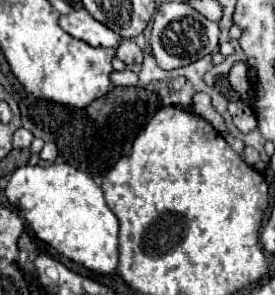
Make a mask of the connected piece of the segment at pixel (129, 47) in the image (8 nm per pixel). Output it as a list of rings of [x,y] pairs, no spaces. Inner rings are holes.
[[[123,39],[123,43],[117,47],[117,57],[125,65],[141,65],[143,51],[137,47],[137,43],[133,39]]]

